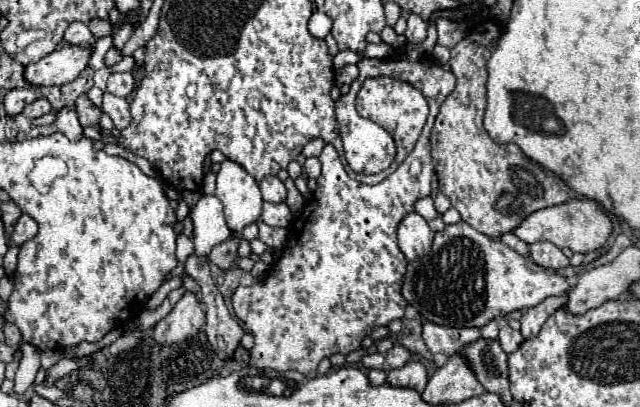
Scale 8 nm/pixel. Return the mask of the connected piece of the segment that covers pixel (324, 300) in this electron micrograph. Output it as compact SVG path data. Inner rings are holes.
M392 57L362 59L358 69L358 81L386 75L420 89L430 105L428 123L414 151L378 185L362 185L350 179L336 149L330 143L322 149L318 157L322 161L318 187L292 223L280 259L272 263L264 281L256 281L250 287L240 285L232 297L236 317L256 339L250 351L250 365L256 369L274 369L278 373L294 369L306 377L316 377L318 363L324 357L334 353L348 355L360 349L362 339L376 327L404 317L408 303L402 297L402 281L408 261L398 247L396 229L400 221L414 211L414 203L430 195L434 177L430 131L440 103L454 91L456 79L428 57L420 61L398 59L398 63ZM414 159L422 161L422 171L412 177L408 167Z

